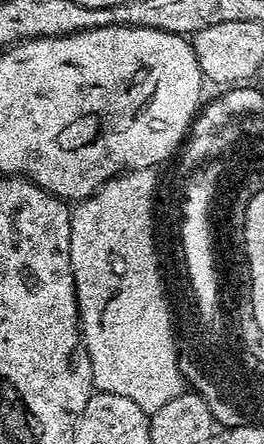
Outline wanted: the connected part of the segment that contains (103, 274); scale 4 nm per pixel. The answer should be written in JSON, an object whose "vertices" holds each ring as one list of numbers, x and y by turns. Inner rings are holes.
{"vertices":[[137,167,135,169,125,170,123,173,113,175,108,182,101,184,92,195,79,200,71,208,72,228,70,229,70,265,74,273,76,282,76,300,80,306,80,330,84,337,84,344,90,357,92,366,92,385,96,391,105,391,106,393,118,393,118,397,130,397,138,409,149,413,157,411,160,404,166,401,174,401,172,395,176,388,176,378,174,377,174,361,172,360,172,334,166,333,166,313,164,311,164,302,158,297,158,281,152,275,152,266,150,265,150,241,148,239,148,199,150,198,150,189,158,186,156,179,157,172,150,167]]}

